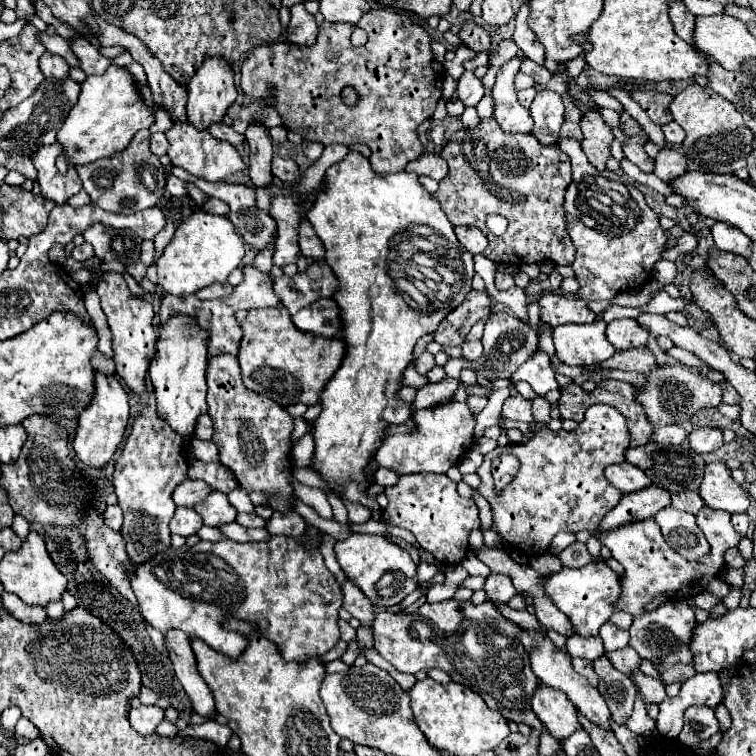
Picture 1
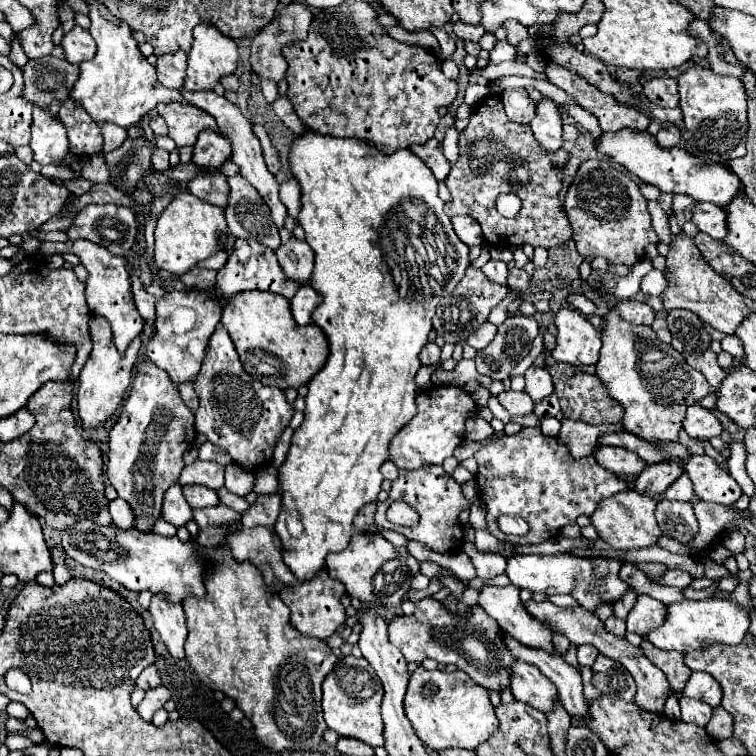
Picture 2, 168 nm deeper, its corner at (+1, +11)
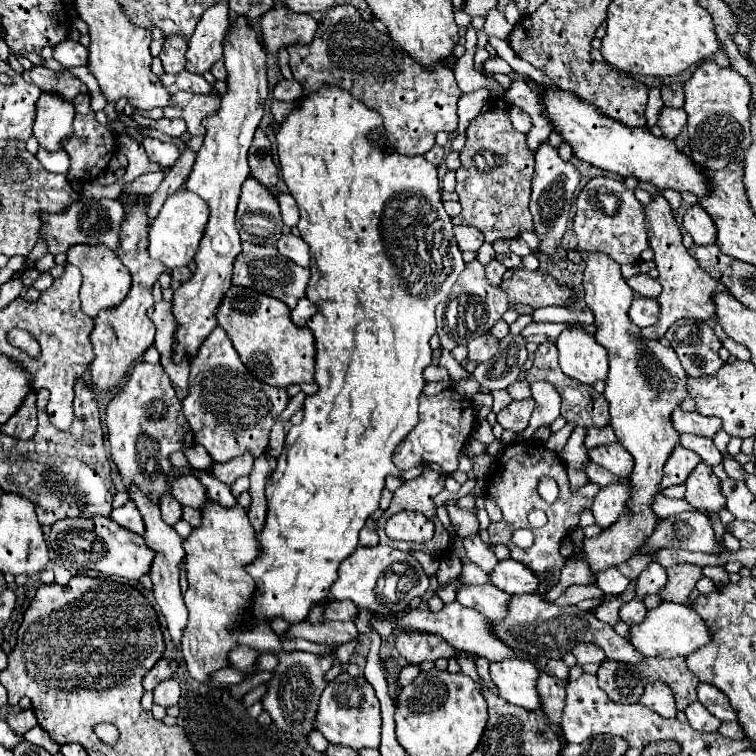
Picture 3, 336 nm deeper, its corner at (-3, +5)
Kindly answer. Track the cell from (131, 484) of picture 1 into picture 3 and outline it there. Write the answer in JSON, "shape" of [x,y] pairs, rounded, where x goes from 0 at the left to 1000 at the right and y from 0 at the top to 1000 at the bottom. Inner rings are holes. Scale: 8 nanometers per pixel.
{"shape":[[[184,479],[179,481],[179,487],[173,489],[171,500],[165,503],[160,519],[144,532],[142,537],[142,579],[147,587],[147,606],[163,632],[163,640],[168,646],[168,651],[173,648],[173,643],[181,643],[200,664],[210,667],[213,656],[221,651],[224,646],[224,630],[229,622],[229,614],[224,608],[224,603],[229,598],[245,598],[253,590],[258,590],[258,577],[253,563],[247,561],[242,542],[239,542],[239,529],[234,526],[224,497],[218,495],[213,481],[194,481],[194,479]]]}

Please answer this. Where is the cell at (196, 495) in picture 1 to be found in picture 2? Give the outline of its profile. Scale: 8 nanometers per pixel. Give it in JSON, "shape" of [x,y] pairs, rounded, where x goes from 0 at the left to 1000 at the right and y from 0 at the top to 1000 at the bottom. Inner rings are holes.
{"shape":[[[258,608],[255,614],[245,616],[239,630],[237,630],[237,640],[269,640],[274,646],[290,648],[298,638],[295,632],[298,627],[298,616],[287,614],[287,611],[269,611],[269,608]]]}

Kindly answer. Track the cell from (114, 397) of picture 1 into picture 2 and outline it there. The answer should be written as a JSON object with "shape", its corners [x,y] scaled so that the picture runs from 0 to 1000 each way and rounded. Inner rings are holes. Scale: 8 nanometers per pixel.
{"shape":[[[120,418],[118,439],[120,439],[120,450],[123,450],[123,463],[104,497],[102,529],[104,529],[104,550],[110,556],[110,563],[115,569],[123,569],[136,556],[142,556],[160,534],[163,521],[173,505],[173,489],[176,489],[176,481],[179,481],[184,460],[187,460],[187,444],[181,444],[181,450],[176,450],[176,455],[165,463],[165,468],[157,468],[149,455],[147,431],[136,418]]]}

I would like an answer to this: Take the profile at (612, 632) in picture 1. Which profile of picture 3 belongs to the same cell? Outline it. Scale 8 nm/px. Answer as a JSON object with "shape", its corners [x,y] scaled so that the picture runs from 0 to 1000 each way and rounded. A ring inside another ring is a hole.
{"shape":[[[858,746],[845,765],[840,767],[840,791],[853,791],[858,786],[869,786],[882,772],[882,757],[872,746]]]}

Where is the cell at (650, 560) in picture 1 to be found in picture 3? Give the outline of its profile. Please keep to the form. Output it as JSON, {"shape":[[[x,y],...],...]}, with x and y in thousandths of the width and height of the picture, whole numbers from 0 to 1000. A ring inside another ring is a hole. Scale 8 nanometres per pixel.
{"shape":[[[816,640],[816,643],[800,643],[795,646],[795,651],[790,653],[787,664],[784,664],[784,683],[787,690],[803,701],[808,698],[813,690],[819,690],[824,683],[829,683],[832,675],[832,648],[827,648],[827,643]]]}

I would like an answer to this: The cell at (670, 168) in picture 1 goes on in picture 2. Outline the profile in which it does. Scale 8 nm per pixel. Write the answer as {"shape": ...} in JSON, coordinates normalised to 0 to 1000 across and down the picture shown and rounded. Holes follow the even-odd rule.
{"shape":[[[882,164],[882,167],[877,167],[877,169],[869,175],[866,183],[869,183],[872,193],[877,193],[877,196],[890,196],[890,193],[898,190],[898,185],[901,185],[901,175],[898,175],[896,167]]]}

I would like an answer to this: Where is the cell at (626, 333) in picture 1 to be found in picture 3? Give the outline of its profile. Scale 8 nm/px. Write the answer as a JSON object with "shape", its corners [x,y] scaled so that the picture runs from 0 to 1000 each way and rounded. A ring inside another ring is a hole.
{"shape":[[[840,394],[835,407],[832,407],[832,421],[848,434],[869,429],[869,423],[872,423],[872,402],[869,402],[869,397]]]}

